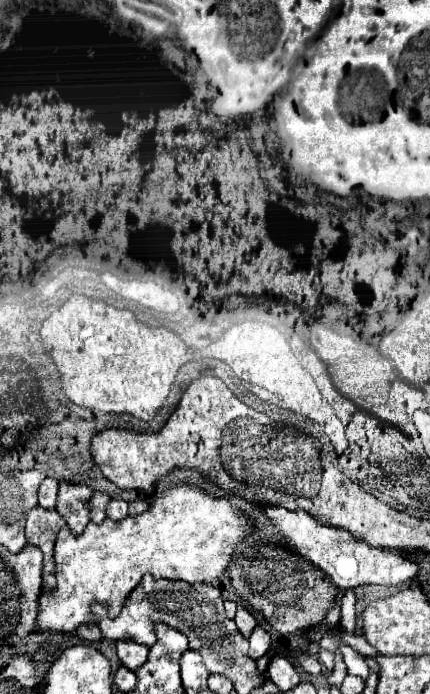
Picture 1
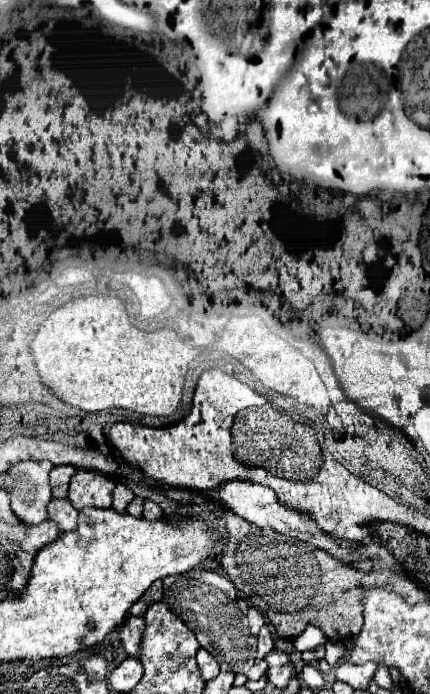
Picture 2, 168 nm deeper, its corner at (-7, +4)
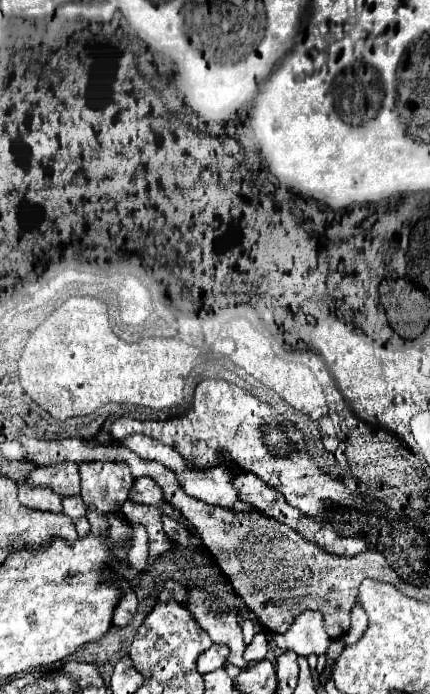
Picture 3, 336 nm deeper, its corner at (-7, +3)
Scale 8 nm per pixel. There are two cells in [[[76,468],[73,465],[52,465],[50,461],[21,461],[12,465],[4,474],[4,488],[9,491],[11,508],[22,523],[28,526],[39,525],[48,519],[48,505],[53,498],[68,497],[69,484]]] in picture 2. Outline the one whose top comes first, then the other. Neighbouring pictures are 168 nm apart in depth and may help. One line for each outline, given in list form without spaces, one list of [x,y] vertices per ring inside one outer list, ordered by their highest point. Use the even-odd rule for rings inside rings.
[[[21,461],[12,465],[4,474],[4,488],[9,491],[11,508],[22,523],[28,526],[39,525],[48,519],[48,505],[52,497],[50,471],[54,465],[50,461]]]
[[[59,464],[50,471],[53,498],[68,497],[69,484],[76,468],[73,465]]]

